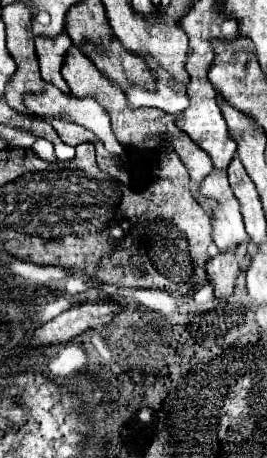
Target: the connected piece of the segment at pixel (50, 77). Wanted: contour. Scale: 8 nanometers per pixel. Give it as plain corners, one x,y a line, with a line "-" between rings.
58,35
58,39
40,39
36,37
36,55
40,61
40,73
42,79
54,87
58,87
62,93
72,95
68,83
62,79
62,63
66,57
66,51
72,47
70,37

